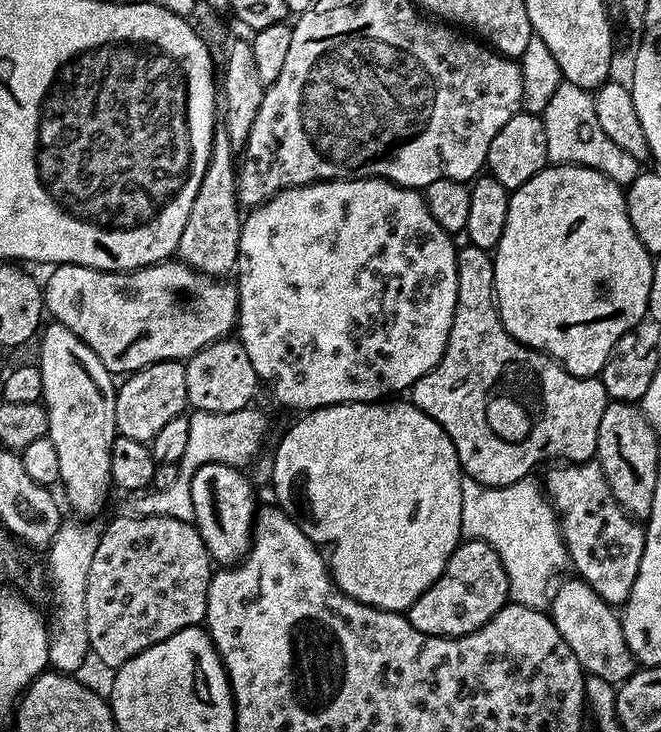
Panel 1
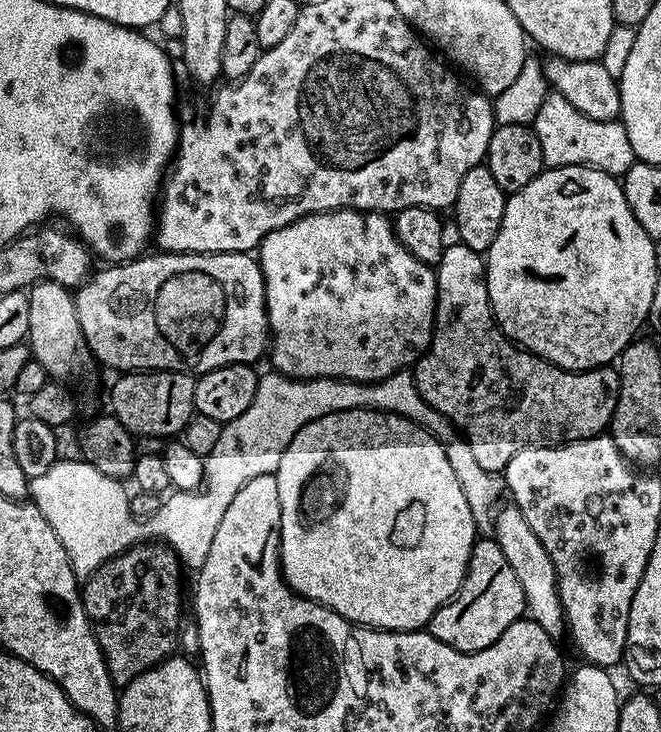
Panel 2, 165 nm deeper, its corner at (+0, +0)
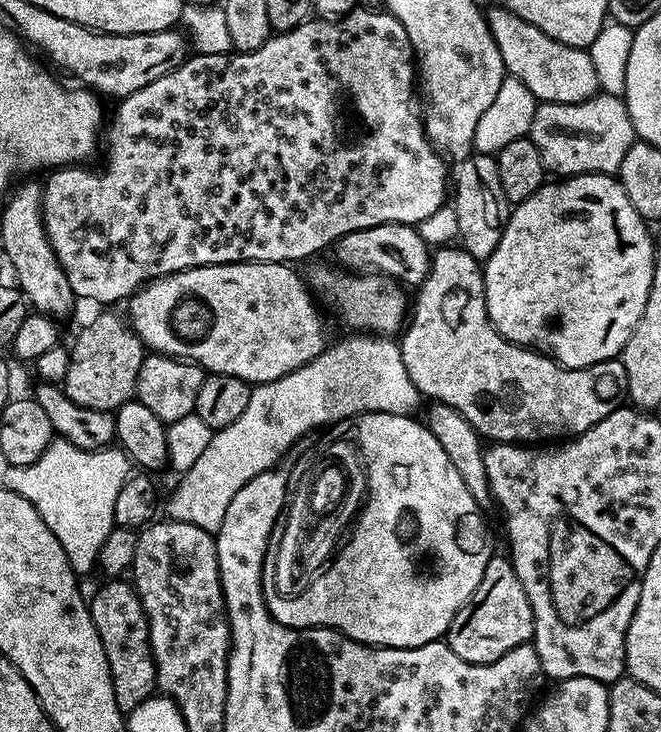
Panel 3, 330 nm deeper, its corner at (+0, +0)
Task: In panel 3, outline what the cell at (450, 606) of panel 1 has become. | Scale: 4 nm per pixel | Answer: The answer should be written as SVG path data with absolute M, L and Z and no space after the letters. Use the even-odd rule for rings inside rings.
M493 554L482 574L482 582L478 582L478 590L474 590L466 606L462 606L458 614L454 614L454 622L450 622L446 642L450 650L458 654L458 658L471 664L489 664L502 658L502 654L529 643L535 630L530 598L526 598L526 590L511 559L507 555Z

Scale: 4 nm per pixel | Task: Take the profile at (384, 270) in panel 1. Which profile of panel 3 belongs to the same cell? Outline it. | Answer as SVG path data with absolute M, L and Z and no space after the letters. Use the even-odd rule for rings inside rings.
M331 267L318 269L312 280L310 276L310 284L317 293L320 291L324 295L326 303L332 304L333 310L340 315L341 322L350 328L348 330L356 334L392 338L405 327L406 317L410 312L410 296L404 293L407 292L405 285L371 270L357 274L352 270Z

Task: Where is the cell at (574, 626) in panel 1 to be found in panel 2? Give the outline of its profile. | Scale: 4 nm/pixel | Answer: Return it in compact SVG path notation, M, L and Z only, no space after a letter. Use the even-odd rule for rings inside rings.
M511 502L501 503L495 509L490 532L496 545L502 550L502 554L506 554L506 562L514 566L514 575L518 577L518 582L522 585L527 615L534 622L538 622L538 626L542 626L546 634L550 634L553 638L560 638L560 635L563 637L566 632L566 621L564 607L560 601L554 562L550 562L550 554L546 554L546 546L538 542L538 534L530 530L530 522L522 518L522 510L518 510L518 506Z

